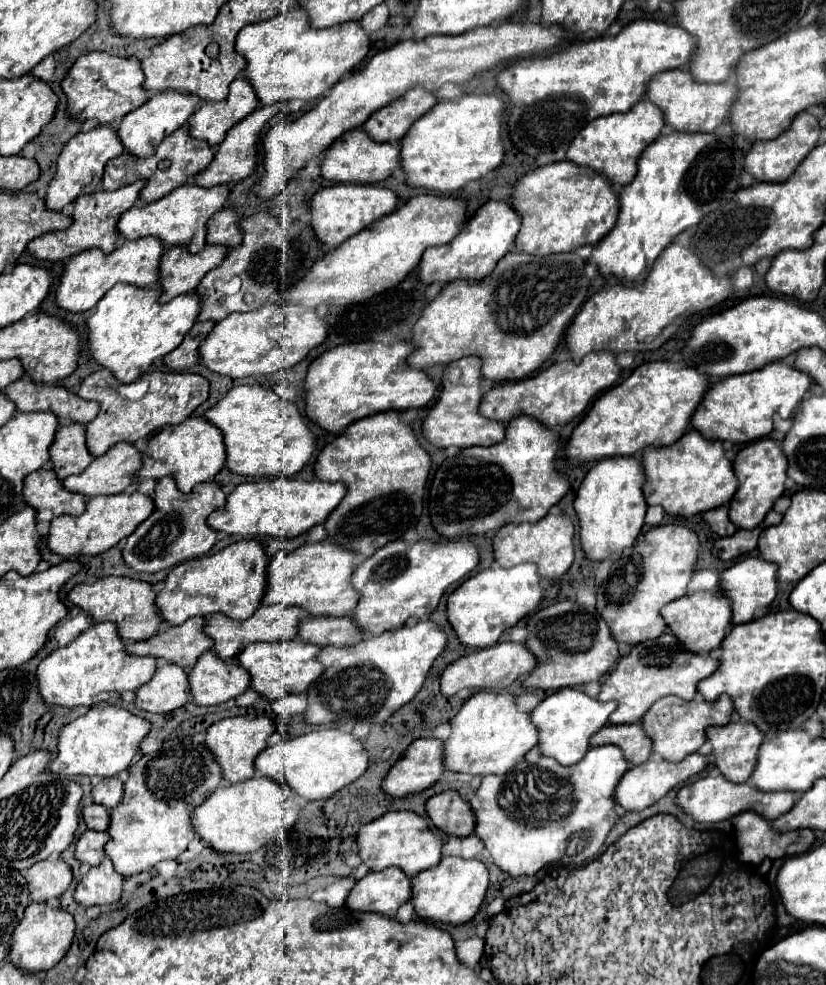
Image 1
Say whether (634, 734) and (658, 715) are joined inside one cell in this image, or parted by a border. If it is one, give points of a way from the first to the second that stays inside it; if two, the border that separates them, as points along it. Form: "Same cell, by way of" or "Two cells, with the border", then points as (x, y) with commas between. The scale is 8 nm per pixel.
Two cells, with the border (641, 721), (641, 724), (643, 725), (645, 732), (649, 735), (649, 738), (653, 740), (652, 755)

